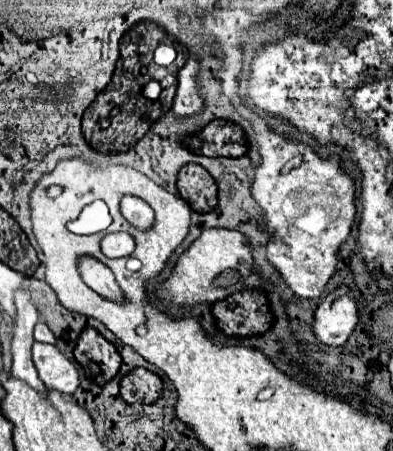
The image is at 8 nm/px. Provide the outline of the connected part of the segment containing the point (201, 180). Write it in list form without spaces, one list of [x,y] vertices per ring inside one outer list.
[[[185,164],[177,174],[177,190],[195,212],[209,212],[217,206],[217,186],[199,164]]]

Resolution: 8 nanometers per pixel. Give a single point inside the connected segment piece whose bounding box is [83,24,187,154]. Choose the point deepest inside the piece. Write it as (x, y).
(121, 114)

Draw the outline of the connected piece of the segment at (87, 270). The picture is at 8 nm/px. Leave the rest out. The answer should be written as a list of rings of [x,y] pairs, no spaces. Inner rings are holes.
[[[77,258],[77,268],[81,278],[101,296],[121,302],[121,290],[117,286],[117,282],[113,280],[113,272],[103,264],[97,262],[97,258]]]

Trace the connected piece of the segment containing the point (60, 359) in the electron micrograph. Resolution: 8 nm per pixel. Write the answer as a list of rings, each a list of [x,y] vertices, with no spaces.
[[[33,344],[33,362],[39,372],[39,378],[47,388],[73,394],[79,386],[79,374],[75,364],[71,364],[53,344]]]

